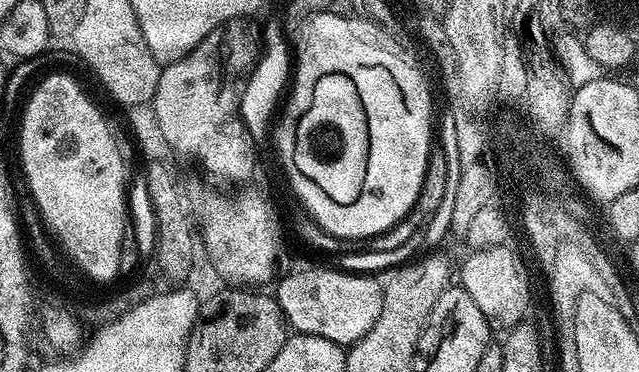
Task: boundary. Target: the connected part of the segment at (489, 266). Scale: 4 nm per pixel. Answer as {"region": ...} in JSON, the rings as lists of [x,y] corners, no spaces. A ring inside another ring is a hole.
{"region":[[[505,248],[472,250],[464,260],[459,283],[474,298],[478,310],[488,319],[489,329],[511,330],[525,319],[528,307],[532,304],[532,284],[528,281],[530,268],[522,264],[521,256],[511,256]]]}

